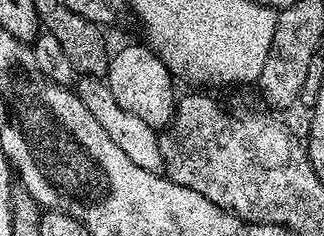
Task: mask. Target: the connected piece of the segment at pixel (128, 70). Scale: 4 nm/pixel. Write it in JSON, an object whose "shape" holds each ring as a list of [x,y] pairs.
{"shape":[[[129,43],[118,51],[114,50],[109,60],[107,82],[111,93],[115,93],[115,101],[119,101],[122,109],[127,109],[127,113],[132,113],[134,117],[139,117],[139,121],[155,129],[168,127],[173,114],[177,112],[179,95],[178,92],[173,92],[175,76],[148,45],[140,47],[137,43]]]}

